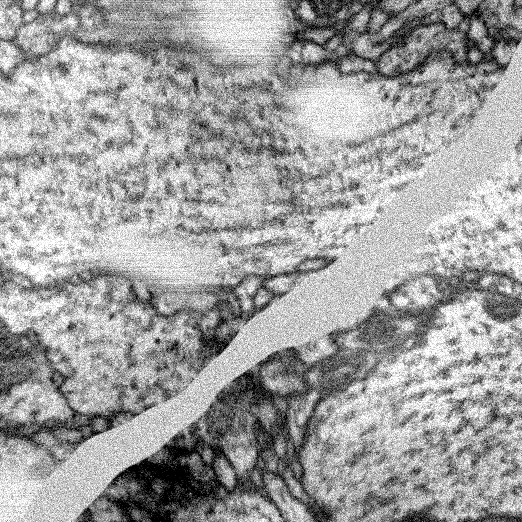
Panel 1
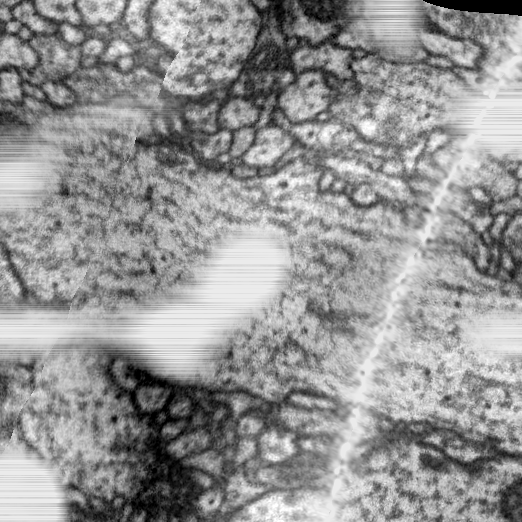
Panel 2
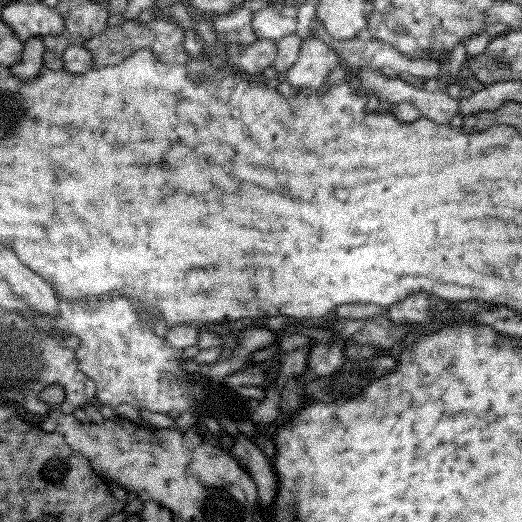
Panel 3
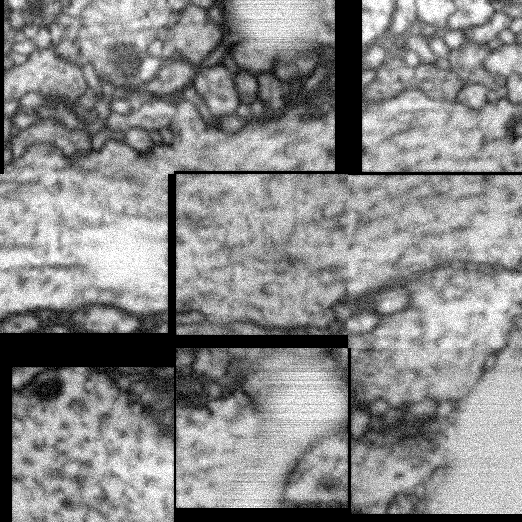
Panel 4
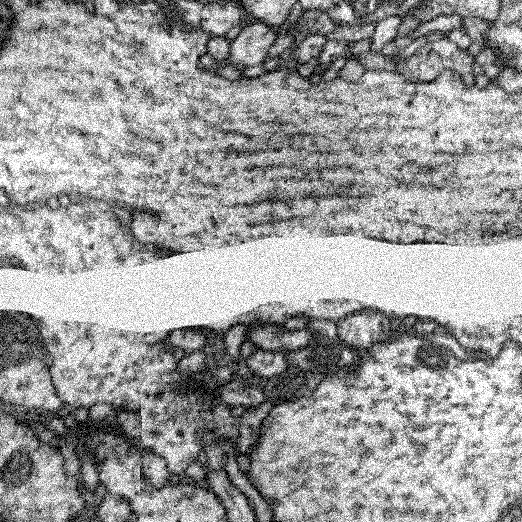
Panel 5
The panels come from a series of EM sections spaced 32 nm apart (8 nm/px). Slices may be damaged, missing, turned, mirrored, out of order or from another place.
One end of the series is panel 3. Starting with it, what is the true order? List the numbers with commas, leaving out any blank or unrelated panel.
3, 2, 4, 1, 5

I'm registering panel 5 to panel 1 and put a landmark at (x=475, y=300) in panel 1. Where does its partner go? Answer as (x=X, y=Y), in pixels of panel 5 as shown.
(x=408, y=343)

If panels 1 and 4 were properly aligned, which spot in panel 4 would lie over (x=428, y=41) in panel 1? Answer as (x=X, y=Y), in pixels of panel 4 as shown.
(x=48, y=132)

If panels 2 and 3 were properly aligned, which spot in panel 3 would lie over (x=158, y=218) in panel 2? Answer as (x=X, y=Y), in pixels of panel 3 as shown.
(x=186, y=152)

